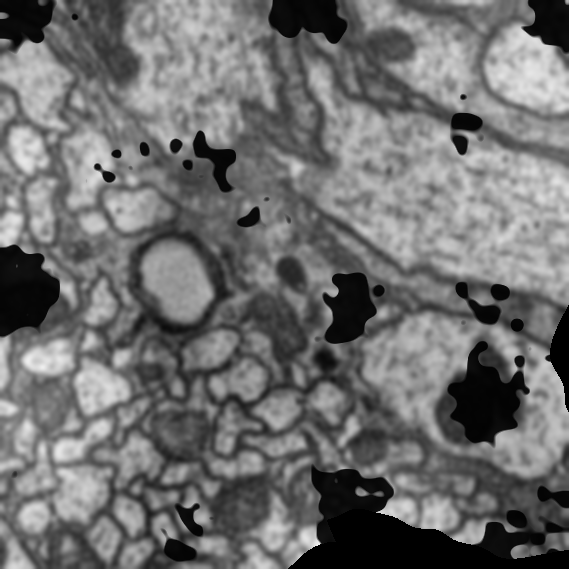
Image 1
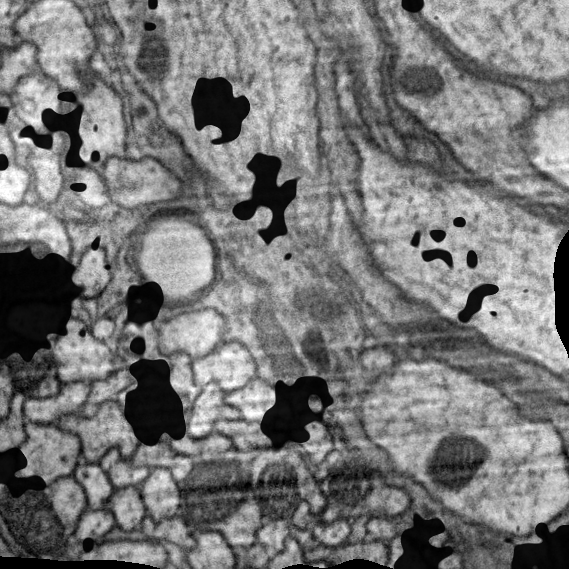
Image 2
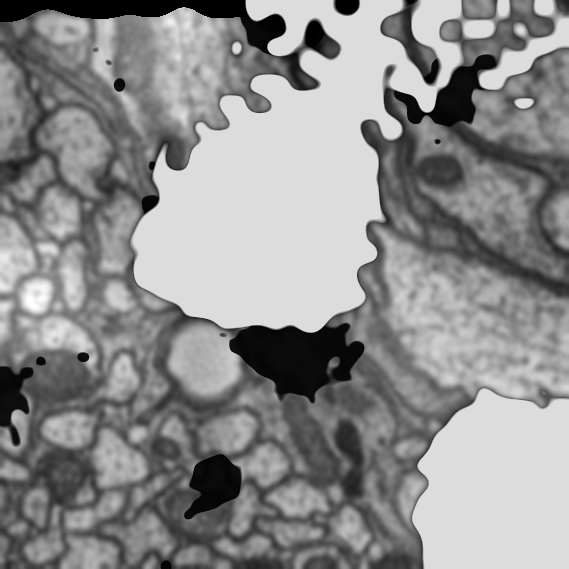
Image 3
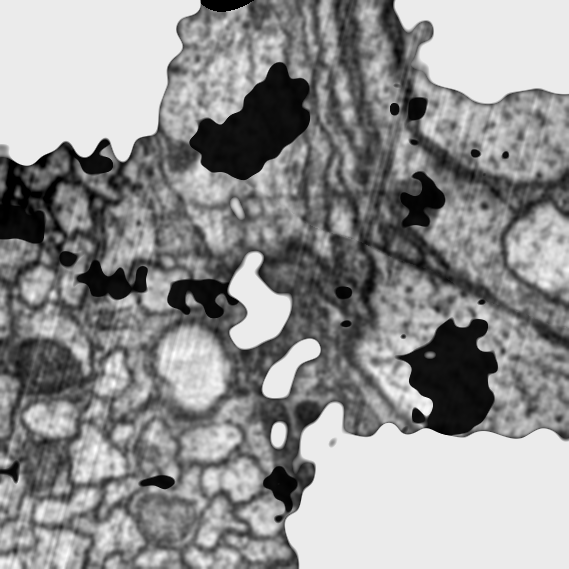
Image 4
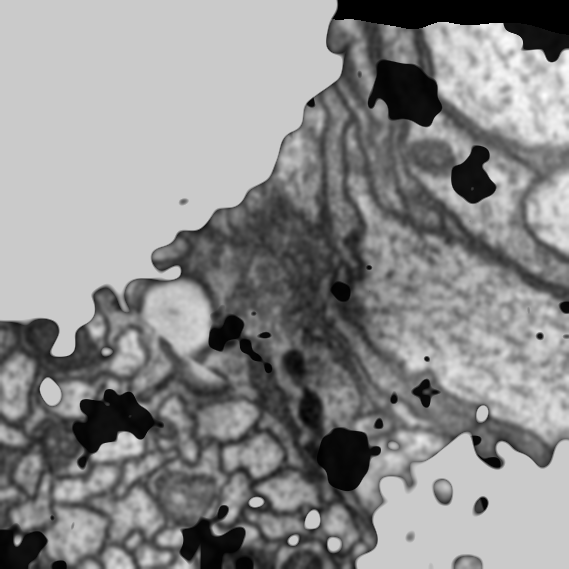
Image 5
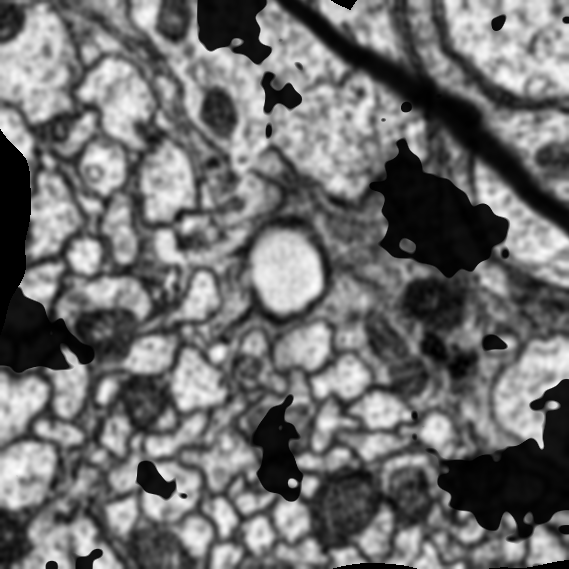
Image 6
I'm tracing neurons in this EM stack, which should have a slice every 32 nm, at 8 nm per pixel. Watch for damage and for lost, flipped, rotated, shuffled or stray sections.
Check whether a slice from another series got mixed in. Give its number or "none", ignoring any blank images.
none

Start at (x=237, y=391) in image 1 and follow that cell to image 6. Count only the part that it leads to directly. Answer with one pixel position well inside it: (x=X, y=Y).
(x=347, y=376)

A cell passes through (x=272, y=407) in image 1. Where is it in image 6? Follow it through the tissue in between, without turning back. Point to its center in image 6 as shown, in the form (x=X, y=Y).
(x=379, y=411)

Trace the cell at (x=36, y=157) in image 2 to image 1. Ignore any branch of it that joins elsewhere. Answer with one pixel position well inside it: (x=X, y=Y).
(x=40, y=192)

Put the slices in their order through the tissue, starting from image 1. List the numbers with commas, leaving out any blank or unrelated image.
1, 4, 5, 3, 2, 6

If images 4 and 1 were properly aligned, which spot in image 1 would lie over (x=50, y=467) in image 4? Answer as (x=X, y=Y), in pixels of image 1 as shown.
(x=58, y=406)

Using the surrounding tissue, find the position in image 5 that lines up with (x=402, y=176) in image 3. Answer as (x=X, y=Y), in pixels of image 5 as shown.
(x=393, y=155)

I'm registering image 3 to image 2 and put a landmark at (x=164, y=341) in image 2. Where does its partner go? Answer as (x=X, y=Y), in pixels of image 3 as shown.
(x=197, y=442)

